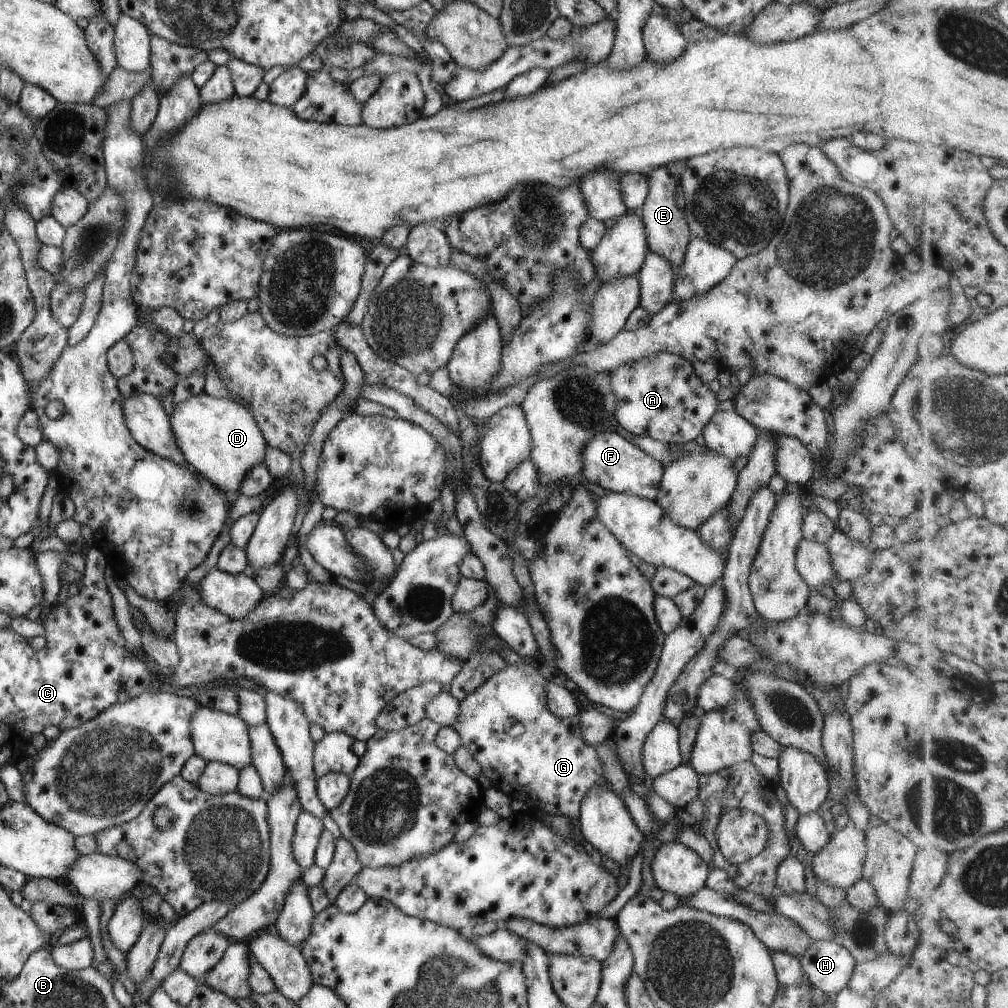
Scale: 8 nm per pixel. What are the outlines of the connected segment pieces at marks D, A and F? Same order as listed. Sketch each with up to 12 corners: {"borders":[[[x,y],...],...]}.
{"borders":[[[200,391],[168,420],[185,462],[223,492],[265,458],[251,412]],[[677,355],[607,370],[615,421],[685,444],[716,394]],[[613,430],[581,450],[581,476],[654,501],[664,468]]]}

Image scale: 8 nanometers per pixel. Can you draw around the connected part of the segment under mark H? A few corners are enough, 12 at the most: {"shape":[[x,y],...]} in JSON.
{"shape":[[811,941],[798,961],[810,986],[831,996],[856,963],[842,945]]}

